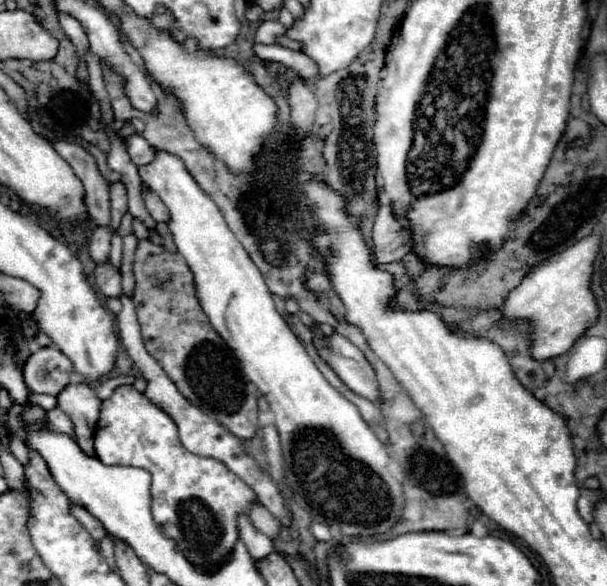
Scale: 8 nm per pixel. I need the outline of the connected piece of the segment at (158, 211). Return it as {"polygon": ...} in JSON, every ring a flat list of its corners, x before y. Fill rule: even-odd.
{"polygon":[[146,189,144,193,142,193,142,197,144,197,144,205,146,205,146,209,148,209,148,213,156,219,156,221,168,221,168,209,166,209,166,205,162,203,162,199,152,191,152,189]]}

